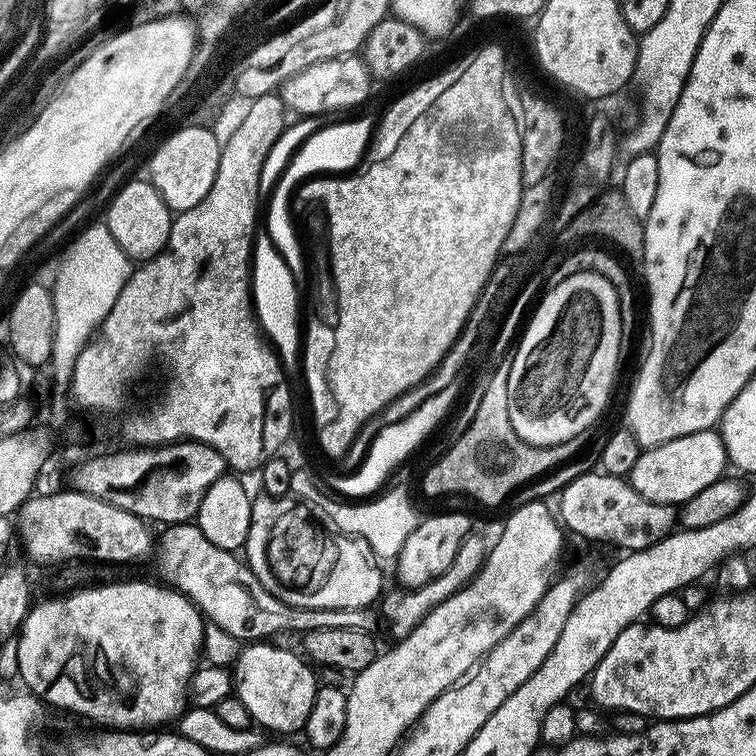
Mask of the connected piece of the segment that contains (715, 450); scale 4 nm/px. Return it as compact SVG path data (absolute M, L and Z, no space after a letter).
M719 431L695 432L641 451L638 462L634 462L632 467L630 483L642 498L650 502L679 506L721 479L725 475L724 467L729 467L729 464L724 437Z

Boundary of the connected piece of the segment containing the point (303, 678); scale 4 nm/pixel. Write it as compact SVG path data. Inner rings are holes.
M255 642L241 651L234 665L235 695L261 729L299 733L306 718L310 718L310 706L314 706L318 681L311 672L313 669L297 656L284 648L275 648L272 642Z

